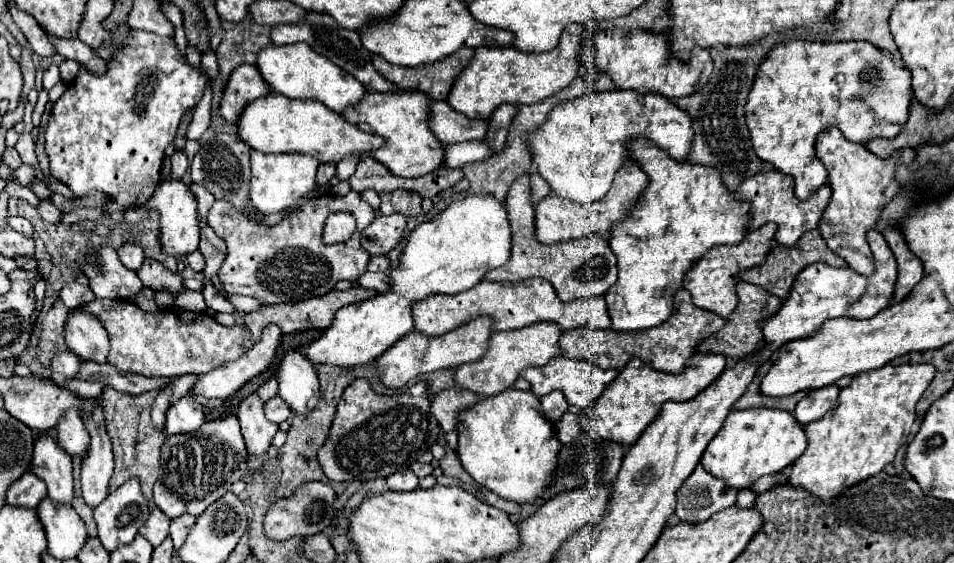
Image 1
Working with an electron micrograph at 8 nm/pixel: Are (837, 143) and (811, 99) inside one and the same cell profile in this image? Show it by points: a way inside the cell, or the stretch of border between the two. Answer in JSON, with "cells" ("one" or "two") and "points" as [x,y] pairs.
{"cells":"two","points":[[828,183],[827,169],[814,153],[815,142],[819,132],[825,128],[836,126],[845,135],[847,140],[865,145]]}

